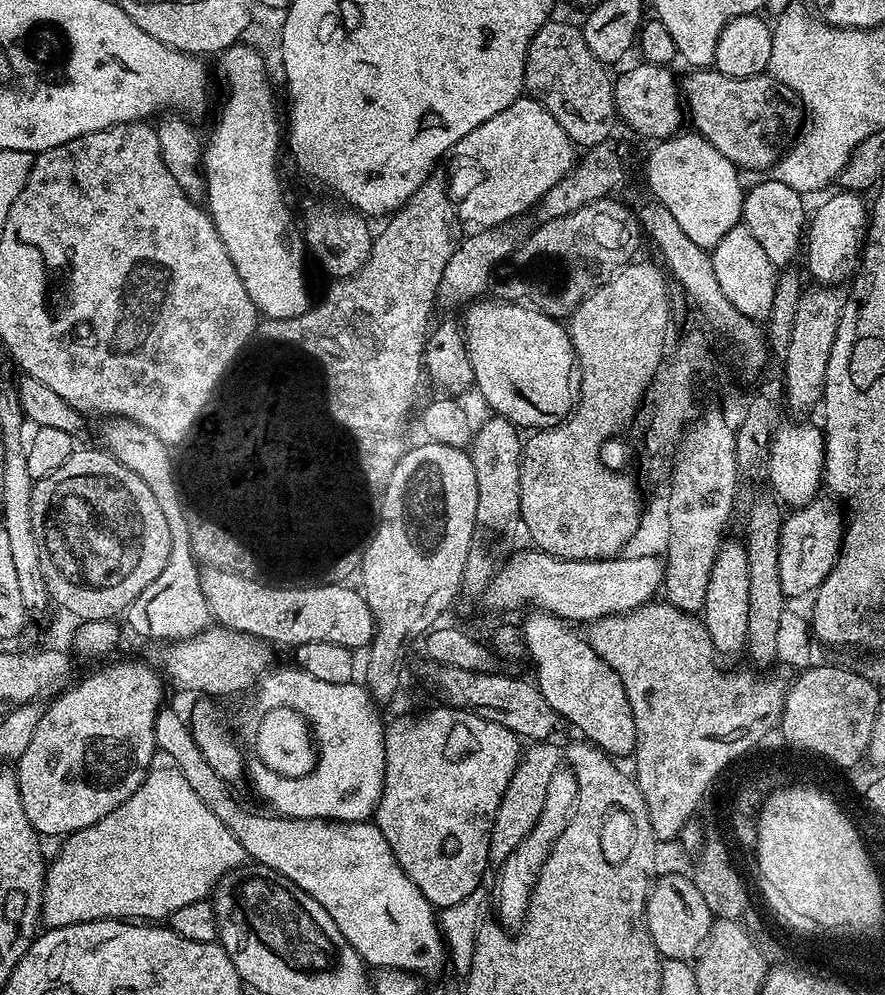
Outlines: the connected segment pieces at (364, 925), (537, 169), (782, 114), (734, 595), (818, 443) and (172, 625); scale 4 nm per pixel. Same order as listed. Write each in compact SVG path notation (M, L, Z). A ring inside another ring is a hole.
M169 706L161 707L160 712L156 716L154 722L154 738L156 739L156 747L161 753L169 752L172 755L171 763L186 778L186 782L190 782L194 794L198 794L198 798L202 798L202 802L206 802L206 806L211 810L218 822L222 822L222 826L226 826L230 830L230 834L234 834L234 838L238 838L238 842L244 847L245 857L251 858L257 864L265 864L270 870L274 870L278 874L282 874L286 878L290 878L290 882L294 882L294 886L298 886L302 890L306 890L306 894L310 894L310 898L314 898L314 902L318 902L322 906L322 910L326 910L326 914L330 914L330 918L334 918L334 926L338 926L338 930L342 930L342 938L346 938L346 942L350 942L350 946L354 946L357 954L364 959L365 965L377 968L401 968L407 972L414 972L421 978L427 976L436 976L443 970L444 964L446 968L446 949L444 946L444 937L440 935L440 922L438 919L437 909L432 907L432 903L422 894L422 890L418 890L418 886L414 886L414 882L406 874L406 870L402 870L400 863L394 858L394 854L390 850L390 842L386 842L386 838L382 834L382 830L374 822L329 822L326 820L297 820L281 816L279 814L267 814L268 816L259 816L256 812L250 812L243 808L242 805L236 804L232 798L233 789L222 778L218 778L218 774L214 772L213 767L206 762L202 751L195 745L189 728L189 721L179 716L174 709Z
M531 98L515 100L502 114L486 118L482 126L470 130L450 149L446 179L456 215L465 225L485 229L507 225L512 222L508 220L522 215L527 208L529 211L551 188L550 150L558 149L558 140L564 139L562 126Z
M692 70L689 73L682 80L682 96L690 120L692 116L691 127L696 135L706 138L706 142L730 158L737 169L771 168L789 143L788 135L792 131L793 135L802 124L802 105L794 90L782 86L782 82L767 74L730 78L715 70Z
M725 539L720 545L718 556L714 558L714 570L710 570L710 583L706 586L706 602L702 609L702 619L710 634L710 642L721 657L732 656L745 651L746 621L750 614L750 566L746 550L739 539Z
M781 423L767 447L766 473L771 491L784 506L803 506L817 499L824 478L824 433L812 424Z
M170 536L170 555L166 566L146 589L138 594L126 613L131 628L144 638L175 642L190 639L203 632L211 623L211 612L205 595L202 594L200 568L196 566L197 557L192 546L192 536L176 540Z

